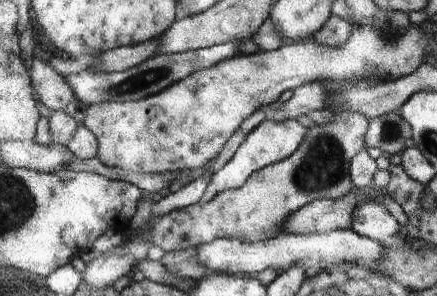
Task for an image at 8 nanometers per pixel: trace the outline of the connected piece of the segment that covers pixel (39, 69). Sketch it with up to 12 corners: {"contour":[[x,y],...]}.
{"contour":[[36,57],[30,78],[39,101],[64,111],[75,99],[66,79]]}

